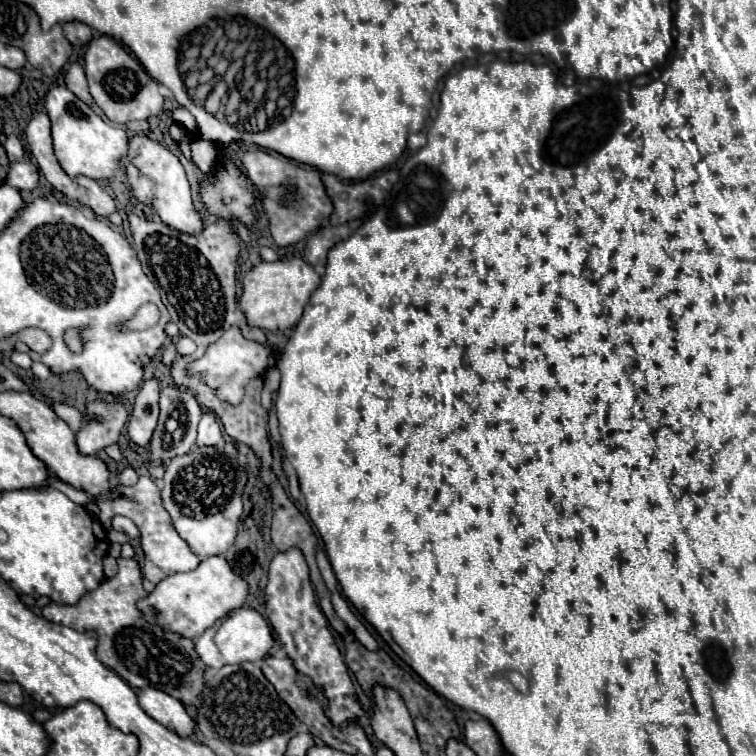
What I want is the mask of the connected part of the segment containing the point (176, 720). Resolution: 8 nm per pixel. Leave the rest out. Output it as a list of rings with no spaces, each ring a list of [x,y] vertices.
[[[146,686],[138,690],[138,704],[144,708],[144,712],[148,712],[148,716],[160,720],[160,724],[168,724],[168,728],[176,728],[180,736],[192,736],[194,724],[190,714],[186,712],[184,704],[172,698],[170,694]]]

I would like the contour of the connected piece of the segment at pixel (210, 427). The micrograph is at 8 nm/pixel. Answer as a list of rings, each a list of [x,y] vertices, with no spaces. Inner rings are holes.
[[[204,412],[202,420],[198,424],[196,444],[198,446],[218,446],[220,442],[222,442],[220,422],[216,420],[216,416],[212,416],[212,412]]]

